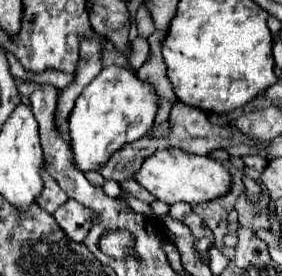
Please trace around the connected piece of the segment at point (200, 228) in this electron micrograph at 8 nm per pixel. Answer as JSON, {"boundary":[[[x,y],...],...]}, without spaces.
{"boundary":[[[188,214],[184,220],[182,220],[190,230],[192,230],[192,236],[204,236],[204,230],[206,230],[206,226],[204,226],[204,222],[196,216],[196,214]]]}

